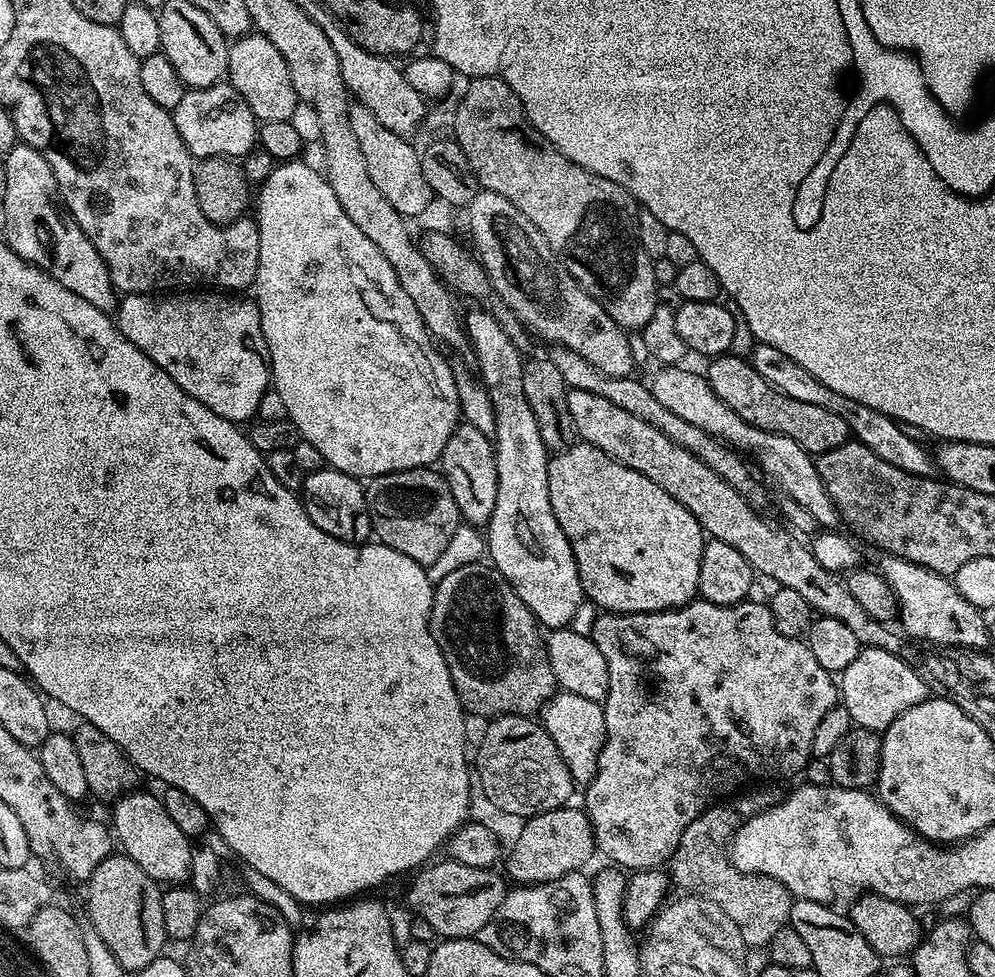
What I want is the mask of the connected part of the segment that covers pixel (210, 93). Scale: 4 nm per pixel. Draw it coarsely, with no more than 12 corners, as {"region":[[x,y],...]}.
{"region":[[230,82],[171,109],[193,158],[240,158],[258,121]]}

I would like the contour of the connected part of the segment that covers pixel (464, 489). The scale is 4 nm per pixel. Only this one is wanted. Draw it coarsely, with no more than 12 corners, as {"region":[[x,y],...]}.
{"region":[[467,422],[438,468],[461,521],[487,525],[498,502],[493,441]]}

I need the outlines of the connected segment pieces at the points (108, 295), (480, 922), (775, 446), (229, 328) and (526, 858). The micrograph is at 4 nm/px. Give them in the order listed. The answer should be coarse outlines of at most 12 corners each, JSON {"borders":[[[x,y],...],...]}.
{"borders":[[[29,144],[3,157],[3,239],[90,306],[118,293]],[[423,867],[408,904],[441,939],[471,939],[508,893],[490,868]],[[659,369],[654,398],[690,426],[757,452],[764,472],[824,530],[841,527],[813,453],[747,424],[707,379]],[[128,294],[116,324],[233,422],[270,392],[255,299]],[[583,807],[523,821],[507,875],[545,884],[580,872],[596,839]]]}

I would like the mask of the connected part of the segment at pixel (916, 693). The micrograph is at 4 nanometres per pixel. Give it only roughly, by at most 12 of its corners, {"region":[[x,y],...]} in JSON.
{"region":[[861,647],[838,676],[853,725],[880,734],[929,690],[915,667]]}

